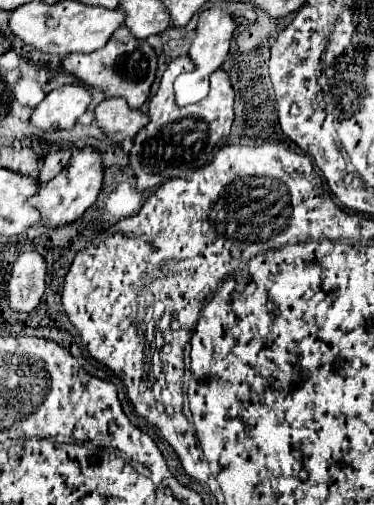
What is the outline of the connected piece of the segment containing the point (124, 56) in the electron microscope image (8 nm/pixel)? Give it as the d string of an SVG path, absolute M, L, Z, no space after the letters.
M120 26L104 48L88 54L70 54L62 60L62 68L78 76L84 84L102 88L106 96L122 96L130 108L140 108L148 100L156 76L156 52L146 40L134 38L126 26Z

